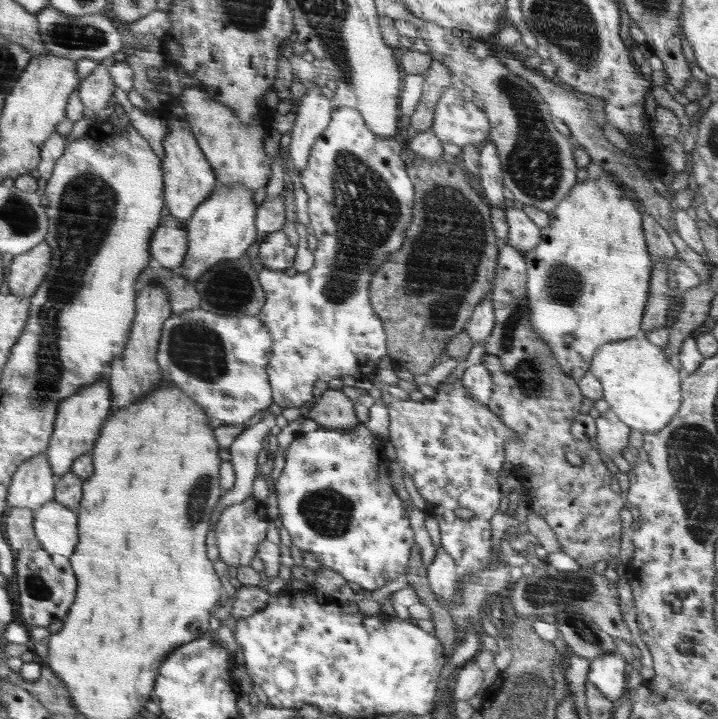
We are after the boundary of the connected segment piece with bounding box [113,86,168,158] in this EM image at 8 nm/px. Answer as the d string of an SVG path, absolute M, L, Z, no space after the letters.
M118 86L114 88L113 95L117 98L120 108L128 115L132 126L136 126L136 130L140 130L140 134L144 134L144 138L148 138L148 142L152 142L152 146L156 146L156 154L160 154L160 158L164 158L162 139L168 130L168 118L163 114L152 115L135 107L129 101L128 93Z

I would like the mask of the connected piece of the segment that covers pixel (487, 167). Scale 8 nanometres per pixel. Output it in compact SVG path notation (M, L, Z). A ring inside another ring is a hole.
M489 140L480 151L479 184L484 194L487 194L490 206L507 208L504 202L503 170L498 160L496 143Z

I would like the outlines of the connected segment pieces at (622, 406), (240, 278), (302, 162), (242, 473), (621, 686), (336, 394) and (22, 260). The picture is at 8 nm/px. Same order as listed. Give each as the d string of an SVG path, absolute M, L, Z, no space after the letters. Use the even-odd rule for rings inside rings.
M646 337L626 338L601 346L589 371L603 388L603 400L620 420L641 433L668 427L683 403L682 373L670 364L661 347Z
M243 254L234 261L222 261L208 270L195 282L200 294L201 309L222 316L257 316L266 300L266 293L258 280L258 273L252 268L248 255ZM232 308L232 310L230 310Z
M309 83L307 93L297 106L289 149L289 156L300 176L308 166L311 146L331 121L332 111L330 100L322 95L319 86Z
M268 410L263 417L259 417L240 434L228 450L230 450L230 462L235 470L234 486L224 494L223 501L220 501L219 509L212 517L211 525L216 526L224 509L238 505L252 495L252 484L254 478L259 474L262 467L258 464L258 452L262 449L262 441L268 437L268 432L275 426L276 410Z
M616 649L591 661L587 680L599 687L612 702L620 702L627 691L624 668L625 659Z
M327 389L320 400L304 411L304 417L316 421L320 428L352 430L361 425L354 412L353 402L341 390Z
M45 240L34 246L32 250L15 256L13 264L10 266L10 274L7 278L11 293L20 298L32 298L36 289L42 284L44 277L47 276L47 272L51 269L52 257L51 247L48 246Z

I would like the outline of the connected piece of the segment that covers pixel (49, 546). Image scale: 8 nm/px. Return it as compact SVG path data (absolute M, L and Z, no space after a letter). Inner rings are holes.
M54 500L34 510L35 535L41 548L69 557L79 542L79 517L76 510Z

